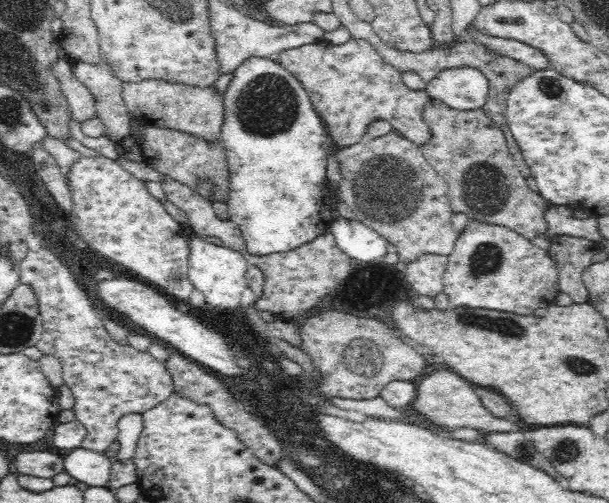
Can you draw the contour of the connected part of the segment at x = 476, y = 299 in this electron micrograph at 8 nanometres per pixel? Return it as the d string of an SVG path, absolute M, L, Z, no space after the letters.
M470 219L447 259L443 291L454 309L480 307L518 315L536 315L536 310L554 302L560 291L558 266L550 250L542 249L527 237L500 225Z

